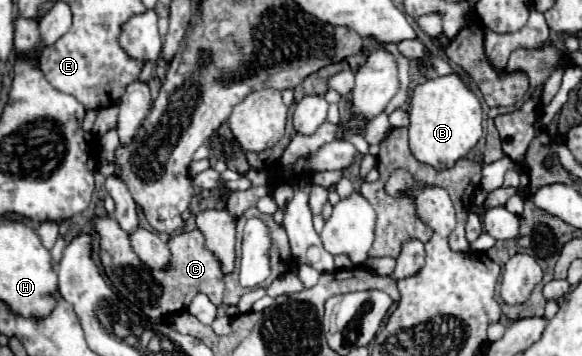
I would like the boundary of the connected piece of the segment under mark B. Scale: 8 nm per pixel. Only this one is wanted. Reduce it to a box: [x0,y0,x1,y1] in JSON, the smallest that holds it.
[410,76,482,170]

